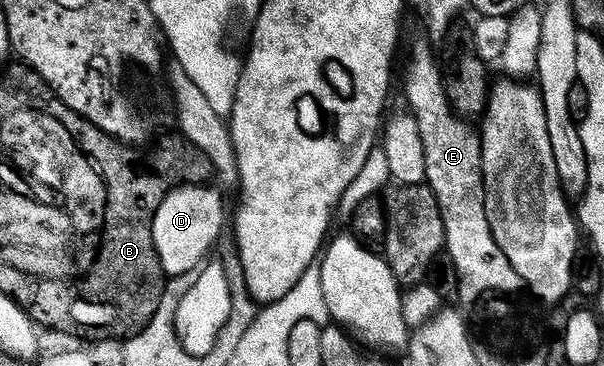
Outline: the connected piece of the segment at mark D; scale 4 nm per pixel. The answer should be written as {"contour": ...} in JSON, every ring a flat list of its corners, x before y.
{"contour":[[203,184,176,186,162,195,152,220,152,240,163,275,173,276,189,270,198,270,203,259,211,253,218,234,224,229,221,193,223,194,223,191,213,185]]}

